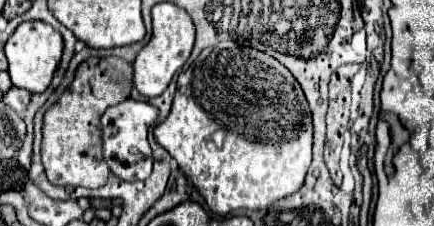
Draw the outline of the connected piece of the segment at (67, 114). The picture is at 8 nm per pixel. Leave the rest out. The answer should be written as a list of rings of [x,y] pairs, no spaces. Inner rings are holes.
[[[92,56],[78,66],[72,84],[44,114],[42,164],[52,184],[84,188],[100,188],[106,184],[110,170],[102,158],[100,116],[108,106],[126,100],[130,90],[132,64],[122,58]]]

